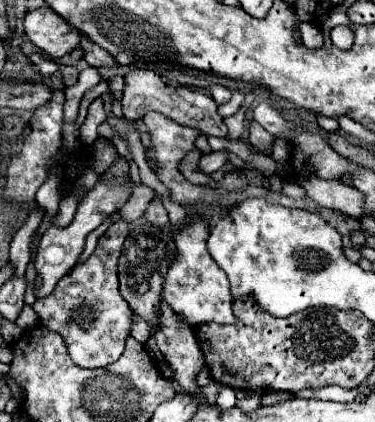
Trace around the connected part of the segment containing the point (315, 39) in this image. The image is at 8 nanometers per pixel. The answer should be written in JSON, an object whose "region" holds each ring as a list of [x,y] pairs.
{"region":[[[306,21],[306,23],[300,25],[300,35],[302,35],[302,43],[308,49],[320,49],[322,43],[324,43],[320,29],[314,23],[310,23],[310,21]]]}

